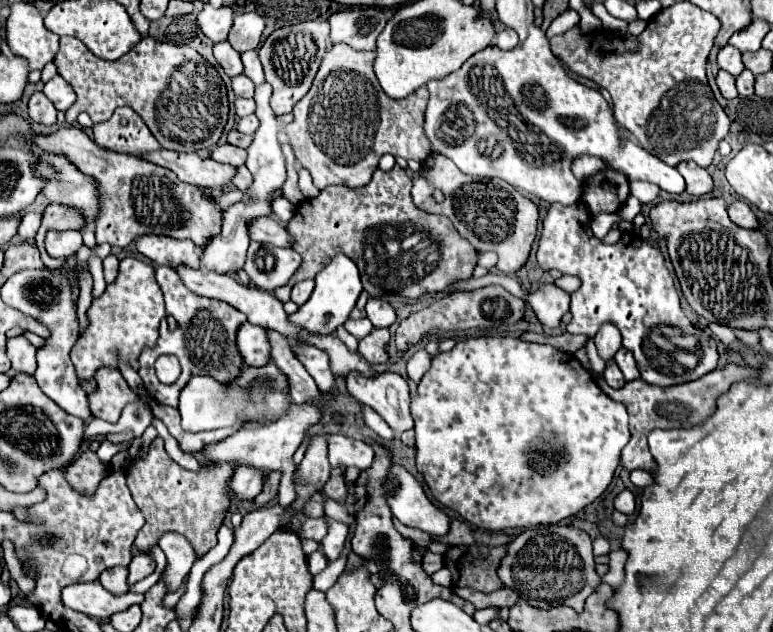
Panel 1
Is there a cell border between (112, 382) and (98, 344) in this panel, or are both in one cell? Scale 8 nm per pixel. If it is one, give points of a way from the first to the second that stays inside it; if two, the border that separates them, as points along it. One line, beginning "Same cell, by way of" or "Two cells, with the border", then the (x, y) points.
Two cells, with the border (94, 379), (95, 374), (97, 373), (97, 370), (99, 370), (99, 368), (109, 367), (120, 369)

